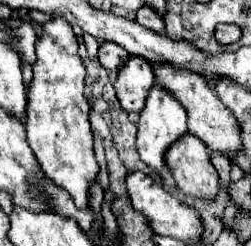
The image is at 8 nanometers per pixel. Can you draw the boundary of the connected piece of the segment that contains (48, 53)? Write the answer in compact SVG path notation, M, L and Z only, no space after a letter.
M52 17L52 21L42 25L42 35L36 39L36 63L32 65L34 77L26 91L26 141L38 159L42 171L58 187L64 187L76 207L84 209L88 205L90 185L96 179L98 163L94 159L92 129L88 121L90 105L84 95L84 63L78 55L78 41L62 17Z

